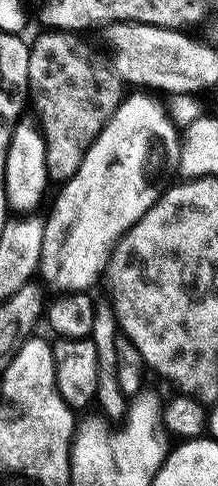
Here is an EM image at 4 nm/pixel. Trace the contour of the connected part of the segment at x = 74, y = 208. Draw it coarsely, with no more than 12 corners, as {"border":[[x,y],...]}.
{"border":[[129,96],[45,220],[39,276],[89,292],[181,142]]}

